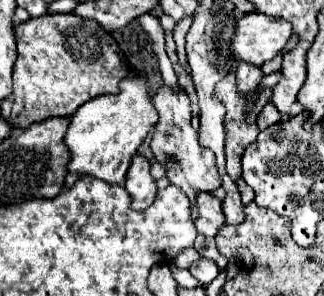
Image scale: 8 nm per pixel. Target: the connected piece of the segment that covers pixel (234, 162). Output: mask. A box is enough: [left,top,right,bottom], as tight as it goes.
[216,72,258,180]

